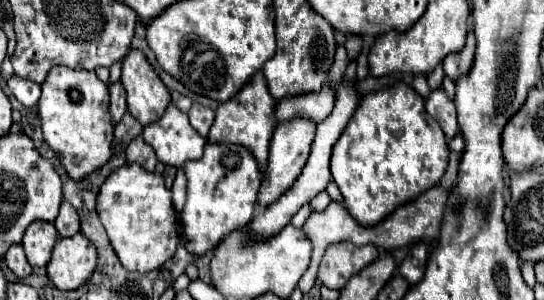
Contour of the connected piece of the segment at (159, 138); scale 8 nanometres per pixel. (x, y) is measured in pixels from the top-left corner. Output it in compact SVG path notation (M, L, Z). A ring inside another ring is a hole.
M169 102L165 114L157 122L143 126L141 136L153 146L157 158L169 166L183 166L187 160L201 158L207 142L189 124L187 114L183 114L173 102Z

